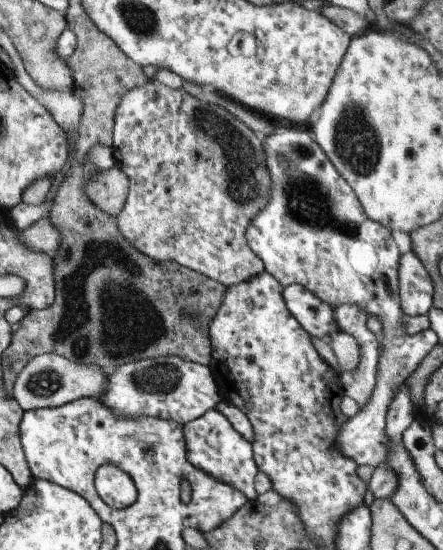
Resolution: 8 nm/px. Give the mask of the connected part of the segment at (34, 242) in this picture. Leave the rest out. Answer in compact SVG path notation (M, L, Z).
M41 217L26 229L18 231L20 241L30 249L52 256L59 248L60 234L49 217Z

